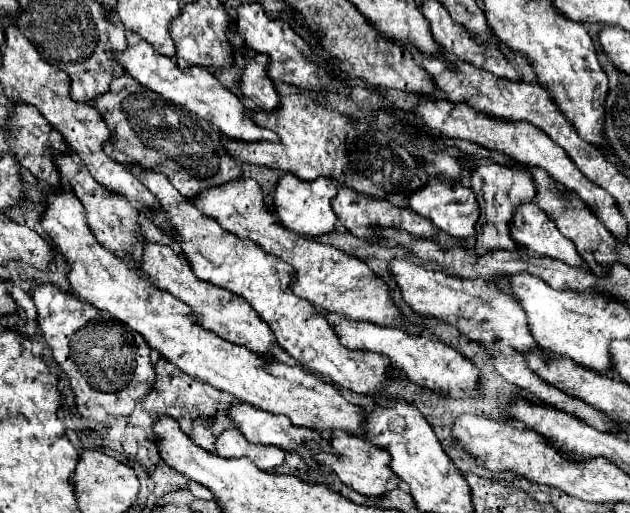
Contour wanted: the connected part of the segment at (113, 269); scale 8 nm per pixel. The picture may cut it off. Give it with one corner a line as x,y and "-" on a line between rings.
65,190
53,192
49,194
47,202
49,204
41,224
51,236
57,252
69,262
69,282
73,292
97,310
111,312
113,318
139,332
145,342
165,360
217,390
235,394
255,408
273,414
285,414
295,426
305,426
319,432
343,430
355,434
365,424
365,412
347,402
335,384
303,370
303,366
287,366
277,360
267,364
261,356
245,346
231,344
215,332
203,328
199,316
195,316
189,306
169,292
157,288
129,264
119,260
113,252
103,248
93,232
89,232
89,224
85,224
85,208
81,208
81,202
73,194

